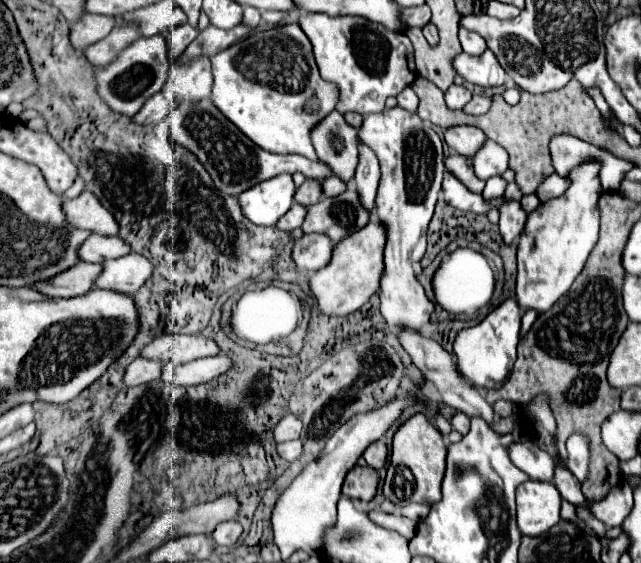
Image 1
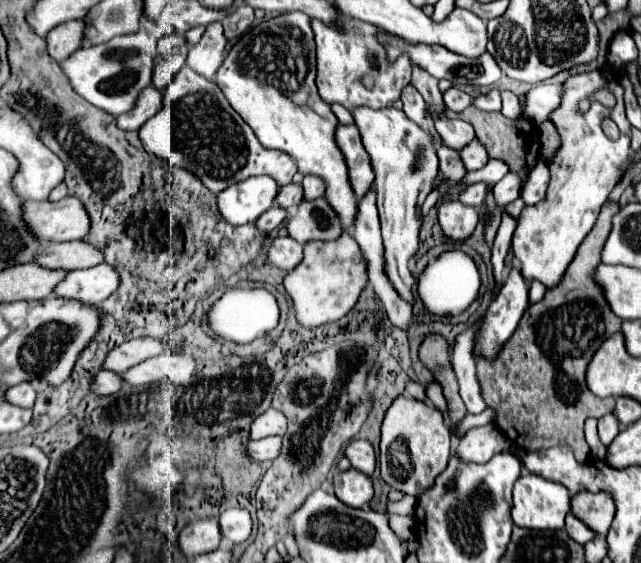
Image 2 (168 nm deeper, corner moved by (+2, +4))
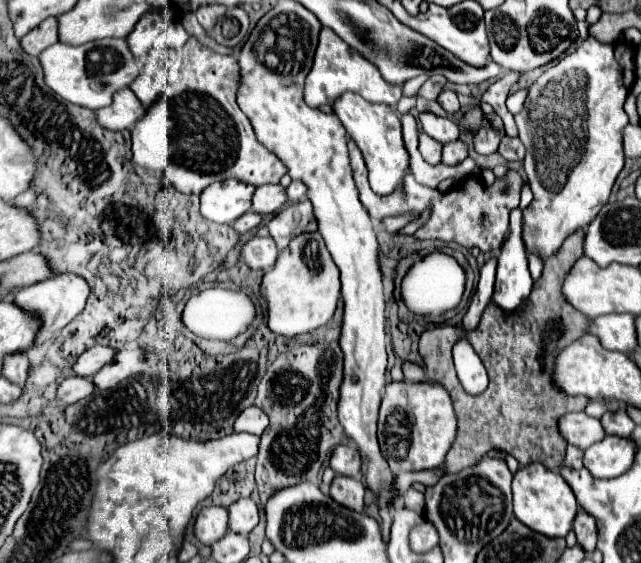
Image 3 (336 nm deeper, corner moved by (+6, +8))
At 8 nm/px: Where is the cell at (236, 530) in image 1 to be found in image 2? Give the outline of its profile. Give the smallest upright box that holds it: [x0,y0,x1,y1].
[220,508,252,544]

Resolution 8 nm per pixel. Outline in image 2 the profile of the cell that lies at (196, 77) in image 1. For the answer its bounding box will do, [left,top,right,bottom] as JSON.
[188,22,228,80]

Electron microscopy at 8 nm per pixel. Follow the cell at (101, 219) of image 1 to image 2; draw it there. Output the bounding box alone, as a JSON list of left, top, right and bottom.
[22,196,90,242]

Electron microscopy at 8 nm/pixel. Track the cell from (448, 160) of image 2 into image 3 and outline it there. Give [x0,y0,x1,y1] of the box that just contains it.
[418,132,442,166]

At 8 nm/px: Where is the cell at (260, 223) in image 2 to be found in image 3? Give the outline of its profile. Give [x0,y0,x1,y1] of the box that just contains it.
[234,210,264,234]

